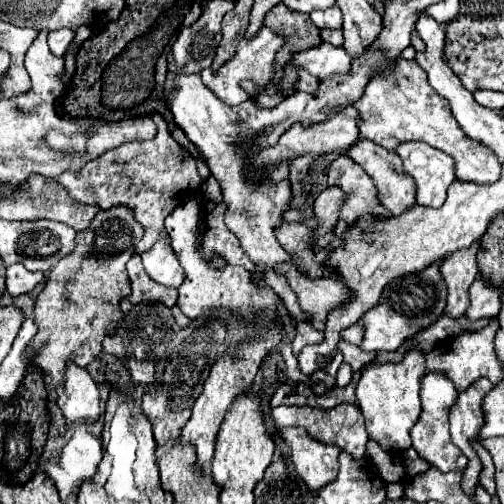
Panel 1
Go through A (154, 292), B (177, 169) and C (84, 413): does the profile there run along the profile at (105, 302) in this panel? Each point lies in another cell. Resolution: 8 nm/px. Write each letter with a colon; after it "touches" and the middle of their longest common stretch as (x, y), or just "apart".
A: touches (129, 284)
B: touches (134, 219)
C: touches (60, 384)

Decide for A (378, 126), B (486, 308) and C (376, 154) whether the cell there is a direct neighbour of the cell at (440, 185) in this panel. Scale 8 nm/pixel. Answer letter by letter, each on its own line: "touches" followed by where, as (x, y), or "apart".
A: touches (432, 147)
B: apart
C: touches (407, 174)

